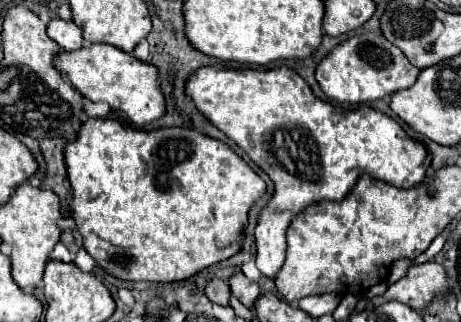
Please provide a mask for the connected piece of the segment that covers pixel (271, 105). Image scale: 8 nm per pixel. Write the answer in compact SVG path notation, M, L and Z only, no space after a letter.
M204 66L188 80L188 96L196 108L230 140L234 140L276 184L272 202L262 210L256 226L256 266L268 276L276 278L286 258L286 230L292 218L306 210L306 206L318 204L320 200L340 202L358 184L362 174L376 180L384 180L396 188L414 188L428 180L426 170L430 168L430 154L422 142L406 136L396 120L390 116L360 106L354 110L336 110L332 104L314 96L304 78L294 70L282 66L272 70L232 70L220 66Z

